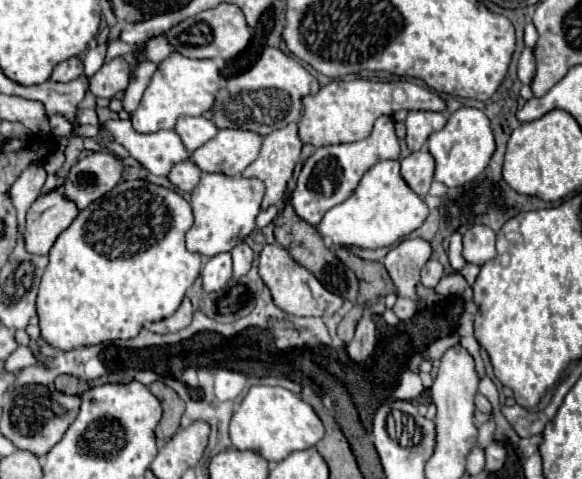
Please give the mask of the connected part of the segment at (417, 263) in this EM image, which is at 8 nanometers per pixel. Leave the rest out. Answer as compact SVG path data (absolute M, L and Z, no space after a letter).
M405 239L385 255L383 265L389 271L399 297L411 297L419 303L415 285L419 281L419 271L429 257L431 245L425 239Z

